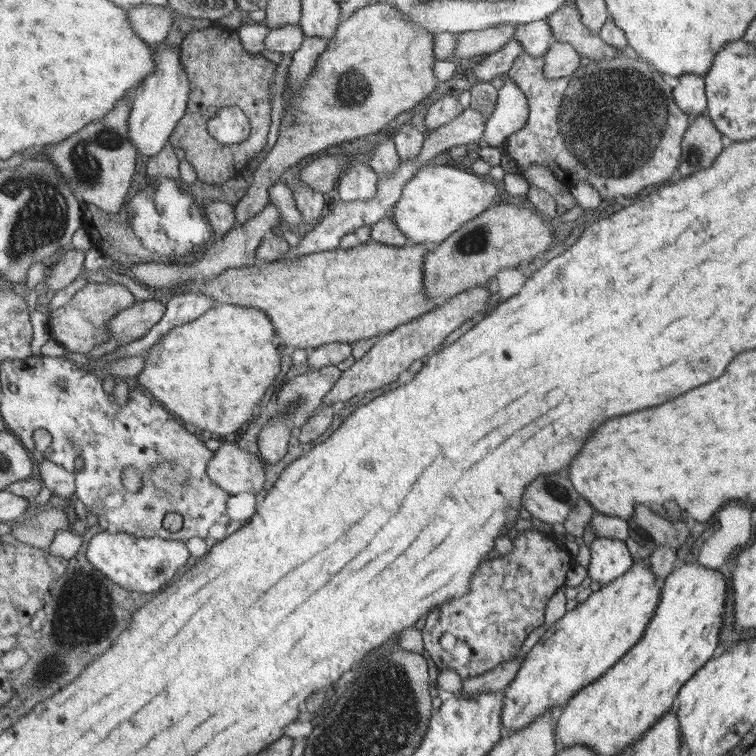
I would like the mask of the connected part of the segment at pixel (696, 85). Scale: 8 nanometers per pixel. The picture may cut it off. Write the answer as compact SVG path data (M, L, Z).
M681 74L679 84L672 89L675 103L687 115L700 116L707 110L705 78L697 74Z

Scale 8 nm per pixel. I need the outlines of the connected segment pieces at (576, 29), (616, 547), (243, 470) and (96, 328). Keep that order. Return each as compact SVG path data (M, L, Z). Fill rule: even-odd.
M563 4L547 21L554 41L570 43L582 57L603 61L622 56L618 49L605 43L597 33L582 24L580 12L576 8Z
M596 538L590 547L591 559L587 574L592 581L602 585L620 578L634 563L625 541Z
M229 439L214 452L207 474L229 495L248 492L262 496L266 484L264 461L256 453L246 452L238 446L235 439Z
M88 283L68 303L48 312L49 335L68 350L87 354L108 340L108 320L135 303L130 290L119 283Z

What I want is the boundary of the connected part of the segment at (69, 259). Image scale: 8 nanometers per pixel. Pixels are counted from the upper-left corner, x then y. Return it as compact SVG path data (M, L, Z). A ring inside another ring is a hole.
M68 248L62 257L60 256L55 268L51 270L51 276L47 278L47 284L51 292L56 292L59 288L70 286L77 277L84 274L83 262L85 252Z

